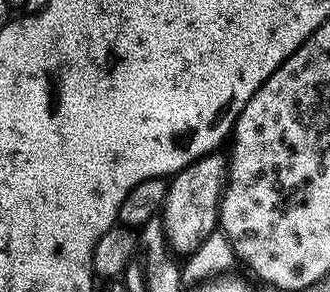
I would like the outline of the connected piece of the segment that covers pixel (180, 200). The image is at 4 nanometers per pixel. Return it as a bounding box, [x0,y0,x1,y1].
[161,153,226,256]

